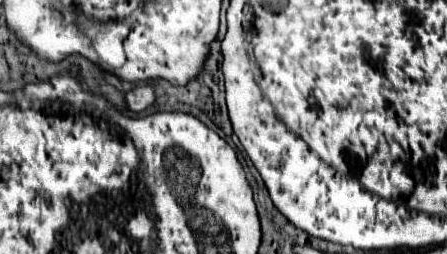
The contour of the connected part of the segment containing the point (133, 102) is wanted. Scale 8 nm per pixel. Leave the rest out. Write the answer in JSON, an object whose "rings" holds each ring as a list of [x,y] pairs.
{"rings":[[[151,84],[135,86],[133,90],[127,92],[127,108],[133,112],[141,112],[155,102],[155,96],[157,96],[155,86],[151,86]]]}

